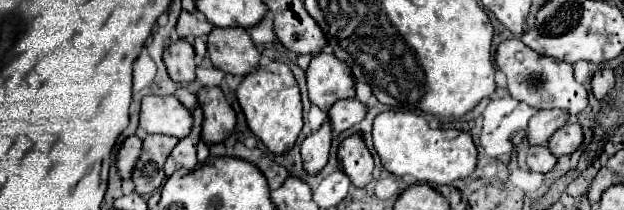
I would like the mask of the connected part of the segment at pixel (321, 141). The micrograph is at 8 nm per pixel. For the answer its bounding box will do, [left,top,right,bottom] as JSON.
[301,121,333,175]

